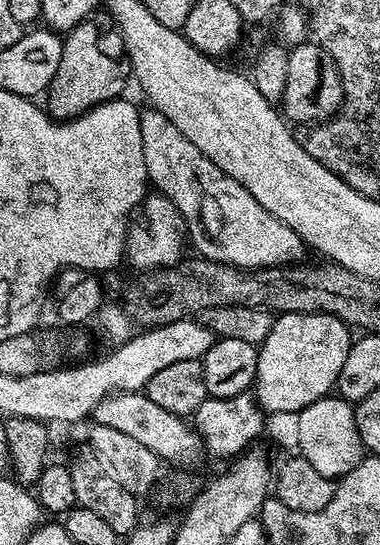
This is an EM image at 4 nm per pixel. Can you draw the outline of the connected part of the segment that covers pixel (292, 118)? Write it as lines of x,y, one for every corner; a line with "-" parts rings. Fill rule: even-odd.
315,41
295,44
286,61
286,89
282,100
282,114
289,124
315,125
331,119
344,104
344,90
338,65

